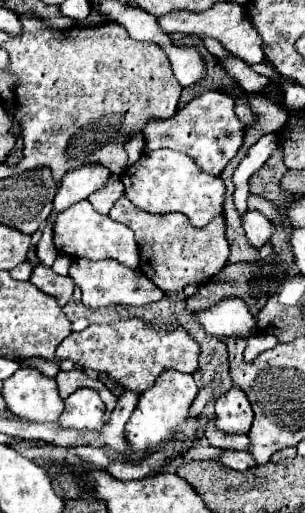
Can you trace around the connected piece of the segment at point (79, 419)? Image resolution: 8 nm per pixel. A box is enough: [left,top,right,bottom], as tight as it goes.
[58,386,106,430]

